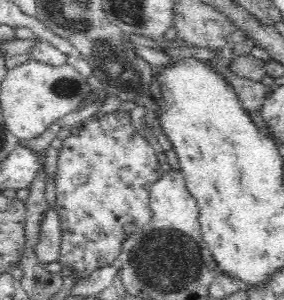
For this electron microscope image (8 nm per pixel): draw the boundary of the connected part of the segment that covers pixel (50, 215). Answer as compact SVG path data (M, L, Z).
M50 205L43 216L41 222L41 236L39 236L39 246L36 246L36 255L39 262L55 262L61 252L61 242L63 231L61 231L60 217Z

